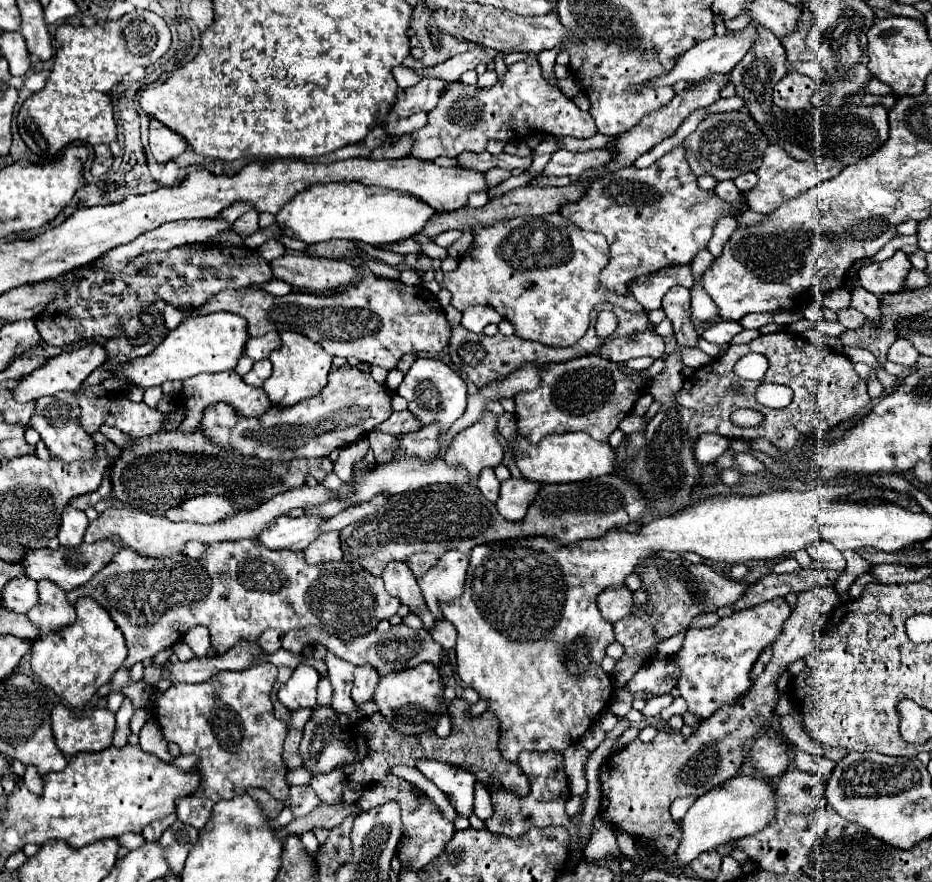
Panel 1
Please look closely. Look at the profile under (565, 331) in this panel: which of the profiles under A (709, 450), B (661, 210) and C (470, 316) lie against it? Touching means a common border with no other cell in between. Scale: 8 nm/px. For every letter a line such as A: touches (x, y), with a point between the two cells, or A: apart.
A: apart
B: touches (608, 249)
C: touches (488, 307)

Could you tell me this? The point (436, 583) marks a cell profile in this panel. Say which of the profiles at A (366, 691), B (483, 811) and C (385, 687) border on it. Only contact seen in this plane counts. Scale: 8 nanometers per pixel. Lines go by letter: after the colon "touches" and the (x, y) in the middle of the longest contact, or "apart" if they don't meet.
A: apart
B: apart
C: apart

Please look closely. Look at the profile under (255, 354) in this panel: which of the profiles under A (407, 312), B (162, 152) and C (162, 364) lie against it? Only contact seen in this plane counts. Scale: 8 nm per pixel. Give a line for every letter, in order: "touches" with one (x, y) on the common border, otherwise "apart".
A: touches (264, 334)
B: apart
C: touches (244, 345)

